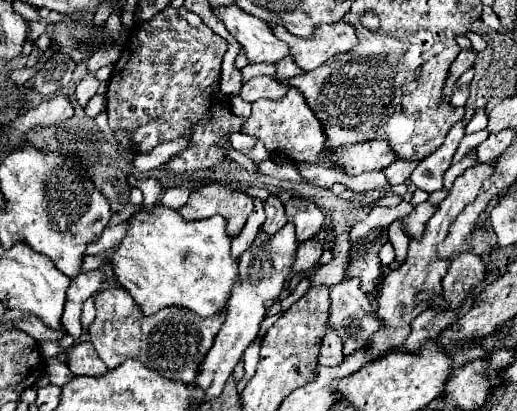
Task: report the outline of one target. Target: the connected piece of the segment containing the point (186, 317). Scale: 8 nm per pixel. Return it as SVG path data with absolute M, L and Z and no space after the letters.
M110 288L96 294L96 320L88 328L90 342L108 368L116 368L128 358L144 362L150 370L156 370L164 378L182 380L192 384L198 376L198 368L214 344L214 338L224 322L224 312L216 318L192 318L190 310L172 306L154 316L144 316L140 304L124 288Z

